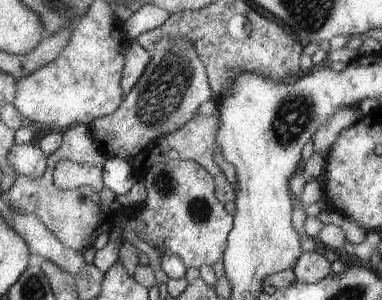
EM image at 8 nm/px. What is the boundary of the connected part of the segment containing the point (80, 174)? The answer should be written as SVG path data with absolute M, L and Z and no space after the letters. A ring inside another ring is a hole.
M70 160L58 162L54 168L54 186L58 190L76 190L76 188L94 188L96 192L102 192L102 168L90 166L90 164L74 164Z

